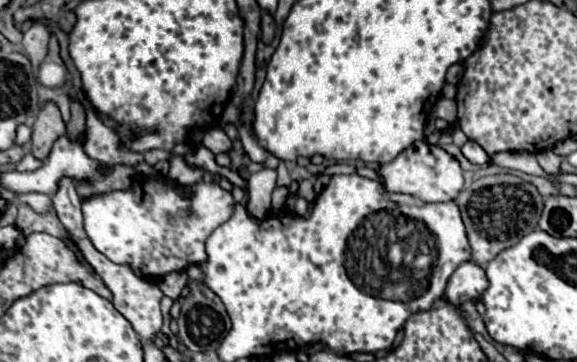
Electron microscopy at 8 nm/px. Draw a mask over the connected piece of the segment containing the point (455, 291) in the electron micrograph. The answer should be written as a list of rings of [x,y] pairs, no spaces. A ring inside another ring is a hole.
[[[473,260],[463,262],[449,278],[449,286],[445,290],[445,300],[451,304],[463,304],[467,300],[477,300],[487,290],[489,280],[485,270],[477,266]]]

